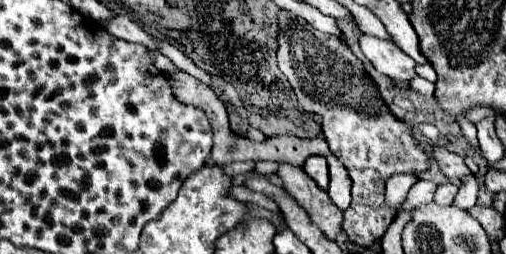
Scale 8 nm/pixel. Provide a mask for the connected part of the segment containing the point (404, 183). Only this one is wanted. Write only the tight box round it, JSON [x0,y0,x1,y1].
[386,175,418,211]

